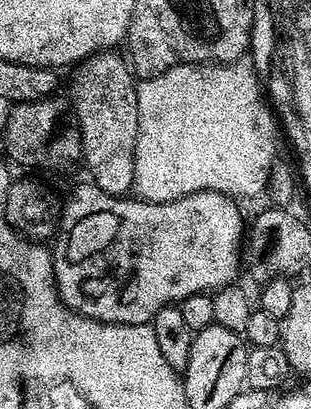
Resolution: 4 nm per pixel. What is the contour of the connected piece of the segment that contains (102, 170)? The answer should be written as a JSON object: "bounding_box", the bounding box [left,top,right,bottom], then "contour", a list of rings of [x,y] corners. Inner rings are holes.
{"bounding_box":[71,51,139,197],"contour":[[[120,51],[91,54],[72,69],[71,111],[81,131],[83,164],[89,167],[92,183],[112,196],[124,197],[132,189],[135,174],[135,150],[139,126],[138,81],[132,67]]]}

